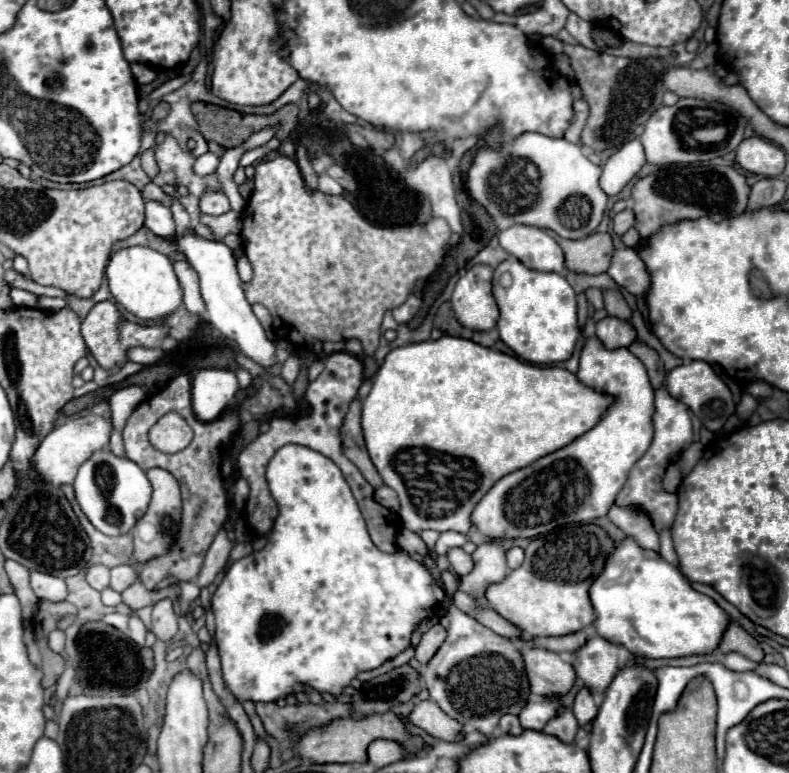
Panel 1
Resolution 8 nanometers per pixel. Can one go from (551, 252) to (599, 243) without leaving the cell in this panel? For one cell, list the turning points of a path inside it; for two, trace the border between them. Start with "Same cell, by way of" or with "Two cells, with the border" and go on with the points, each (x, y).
Two cells, with the border (554, 235), (556, 242), (558, 242), (558, 244), (562, 247), (562, 250), (564, 251), (566, 268), (568, 270)

